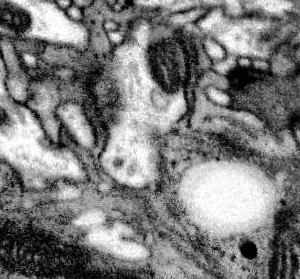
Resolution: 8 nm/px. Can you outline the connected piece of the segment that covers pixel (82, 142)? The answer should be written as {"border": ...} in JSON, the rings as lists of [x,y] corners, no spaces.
{"border":[[[75,102],[59,104],[57,120],[61,122],[63,132],[69,136],[71,142],[75,142],[85,150],[91,150],[95,146],[93,126],[89,124],[89,118],[85,116],[85,110],[81,104],[75,104]]]}

